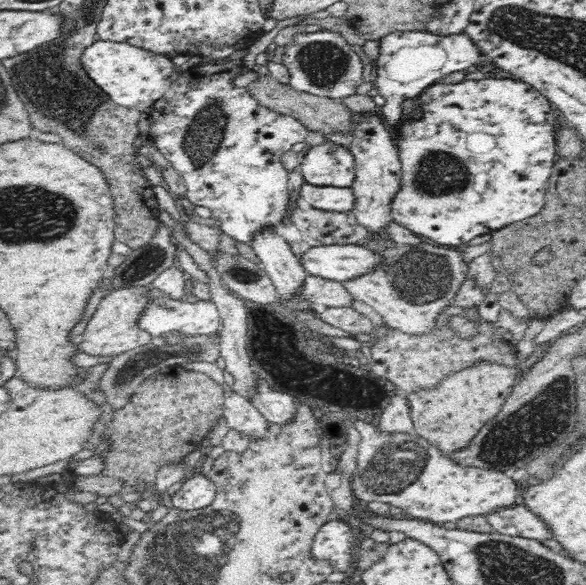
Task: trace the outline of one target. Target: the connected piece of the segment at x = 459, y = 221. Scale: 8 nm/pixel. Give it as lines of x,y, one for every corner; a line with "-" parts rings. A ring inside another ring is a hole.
486,77
485,80
467,80
467,78
454,84
434,83
423,90
419,96
419,103
423,108
423,116
419,120
408,120
401,125
399,131
393,132
394,142
399,151
399,158
402,164
401,190
395,195
392,207
393,220
407,230
414,232
415,235
428,238
439,246
459,246
467,244
469,240
483,236
483,234
492,234
496,230
502,229
515,222
525,220
530,216
541,212
545,202
545,192
547,184
551,178
551,168
553,168
553,158
555,158
555,114
551,109
551,102
543,96
535,87
519,80
493,80

